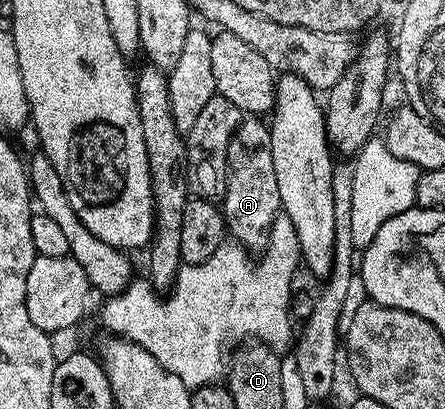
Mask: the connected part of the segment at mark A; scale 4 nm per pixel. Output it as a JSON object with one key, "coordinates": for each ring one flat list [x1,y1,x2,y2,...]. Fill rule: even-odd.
{"coordinates":[[248,115,241,120,228,146,227,180,221,199,223,220,230,239,251,254,263,251,269,242,273,222,281,214,282,202,270,148,270,132,266,119]]}

